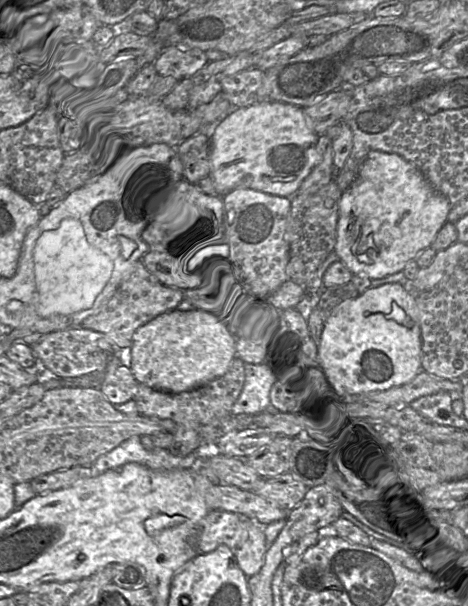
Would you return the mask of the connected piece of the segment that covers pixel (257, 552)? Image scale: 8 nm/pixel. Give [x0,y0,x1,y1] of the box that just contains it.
[231,518,268,578]

